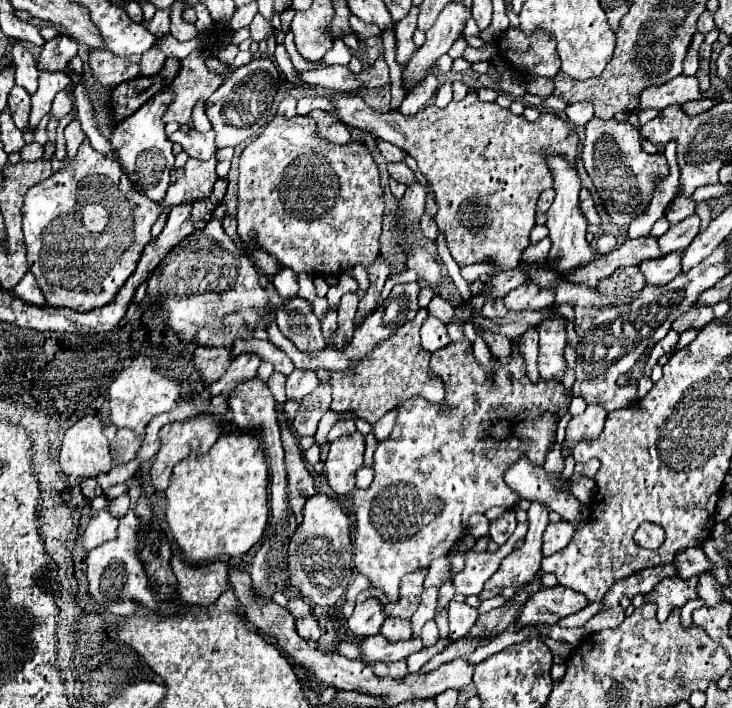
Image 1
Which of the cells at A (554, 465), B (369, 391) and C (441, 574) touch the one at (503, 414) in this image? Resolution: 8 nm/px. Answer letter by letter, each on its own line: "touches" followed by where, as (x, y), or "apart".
A: touches (547, 452)
B: touches (425, 398)
C: touches (435, 559)

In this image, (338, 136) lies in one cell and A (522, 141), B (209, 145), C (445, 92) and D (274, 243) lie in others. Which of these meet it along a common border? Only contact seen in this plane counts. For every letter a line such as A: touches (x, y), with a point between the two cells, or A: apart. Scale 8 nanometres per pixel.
A: touches (341, 121)
B: apart
C: apart
D: touches (324, 137)

